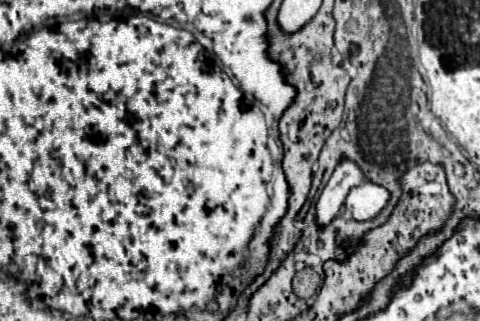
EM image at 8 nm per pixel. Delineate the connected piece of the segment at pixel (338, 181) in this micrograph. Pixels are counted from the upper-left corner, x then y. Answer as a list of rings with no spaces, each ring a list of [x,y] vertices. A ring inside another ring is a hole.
[[[343,160],[337,166],[337,170],[333,172],[331,180],[323,188],[323,192],[315,204],[315,210],[317,210],[315,212],[315,224],[319,228],[325,228],[339,214],[349,190],[361,182],[363,182],[363,172],[359,170],[359,166]]]

